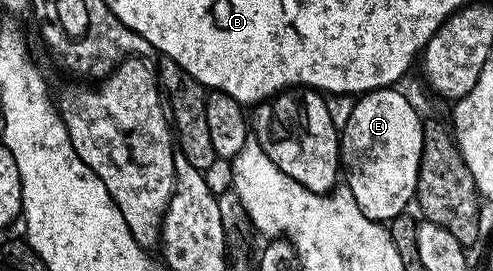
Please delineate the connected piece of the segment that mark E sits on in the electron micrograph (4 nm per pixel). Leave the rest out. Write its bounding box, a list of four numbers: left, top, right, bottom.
[341,88,423,223]

